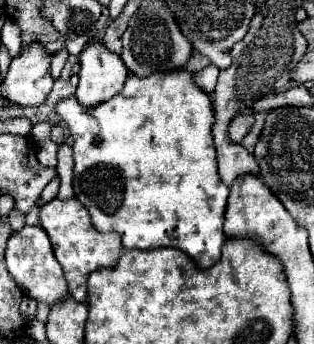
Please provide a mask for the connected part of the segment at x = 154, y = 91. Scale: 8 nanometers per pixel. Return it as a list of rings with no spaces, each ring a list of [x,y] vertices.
[[[174,69],[150,77],[128,73],[122,91],[112,99],[84,107],[76,97],[66,97],[54,105],[54,111],[66,121],[74,137],[74,197],[88,209],[100,233],[120,233],[124,249],[180,249],[188,253],[198,267],[210,267],[220,259],[220,247],[226,237],[222,221],[230,189],[218,177],[212,141],[212,101],[208,93],[194,83],[192,71]]]

